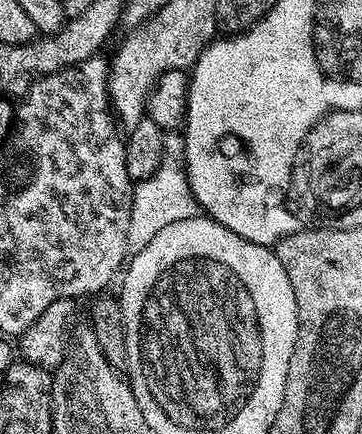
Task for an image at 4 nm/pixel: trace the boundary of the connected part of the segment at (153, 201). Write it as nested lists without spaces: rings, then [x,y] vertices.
[[[178,131],[163,134],[161,167],[147,180],[134,185],[132,215],[129,216],[126,252],[134,256],[148,245],[163,227],[180,219],[188,219],[199,214],[198,201],[191,193],[186,173],[186,138]]]

